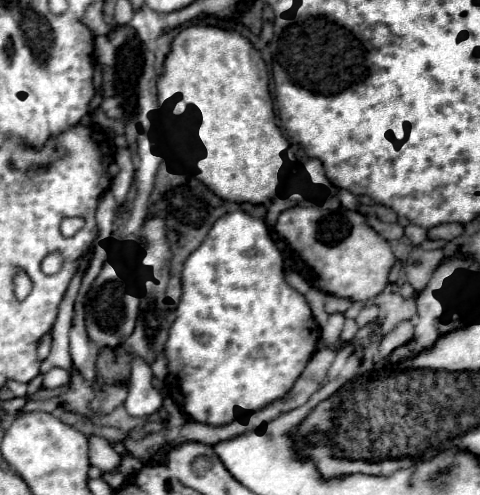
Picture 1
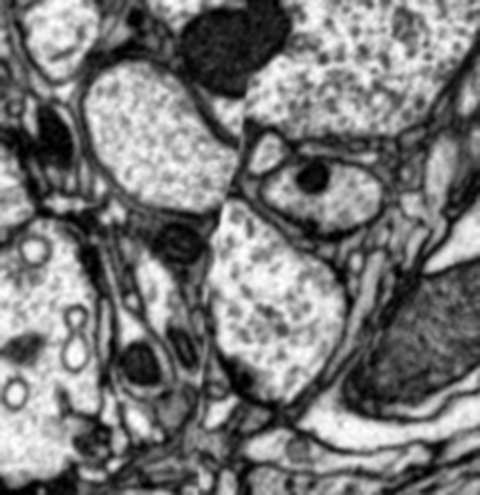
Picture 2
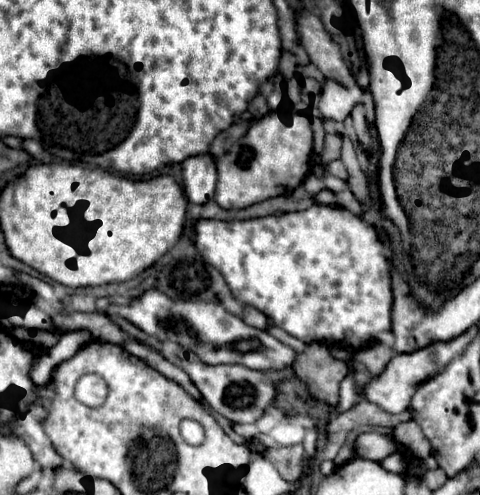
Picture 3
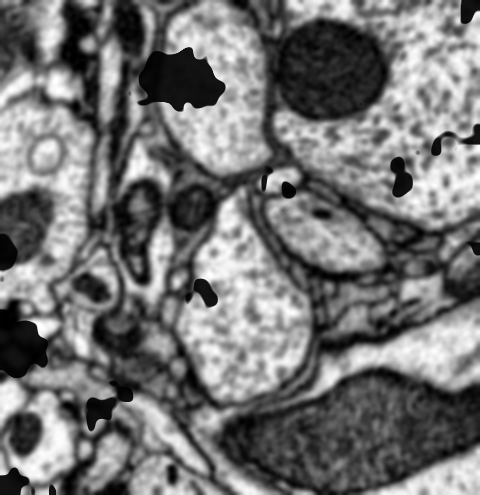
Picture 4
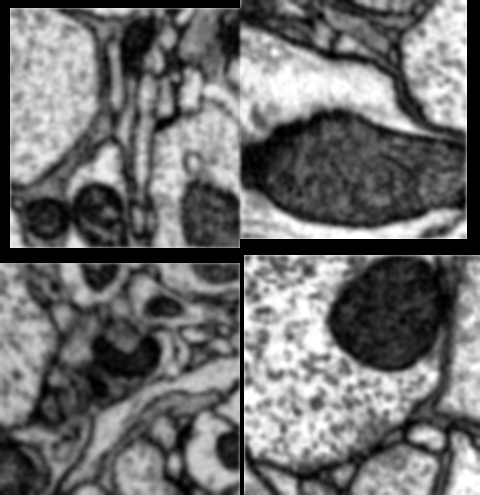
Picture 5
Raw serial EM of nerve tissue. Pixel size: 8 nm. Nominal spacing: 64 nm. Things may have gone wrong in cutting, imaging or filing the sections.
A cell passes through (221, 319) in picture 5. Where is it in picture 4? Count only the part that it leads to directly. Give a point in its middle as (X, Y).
(96, 286)

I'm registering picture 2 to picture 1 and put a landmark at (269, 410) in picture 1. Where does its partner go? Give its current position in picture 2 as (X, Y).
(337, 370)

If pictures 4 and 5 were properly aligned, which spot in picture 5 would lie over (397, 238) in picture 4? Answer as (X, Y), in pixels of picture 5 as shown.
(331, 485)

